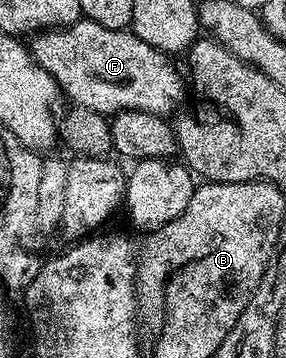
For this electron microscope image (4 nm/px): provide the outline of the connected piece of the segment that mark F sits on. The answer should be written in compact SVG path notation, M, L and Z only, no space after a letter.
M81 18L67 26L35 33L31 40L33 60L52 75L61 93L68 95L73 105L103 114L146 110L168 118L177 111L176 104L183 102L184 92L186 96L185 77L184 80L180 77L179 70L168 61L171 59L130 30L110 30Z

